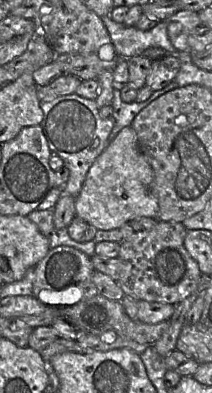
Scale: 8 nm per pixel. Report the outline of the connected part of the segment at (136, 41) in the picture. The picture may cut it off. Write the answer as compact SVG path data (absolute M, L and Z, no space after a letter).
M102 16L101 19L110 34L116 54L121 58L142 55L151 47L160 47L172 55L180 52L169 39L166 21L160 21L151 30L143 31L136 26L126 26L124 22L116 23L110 16Z

